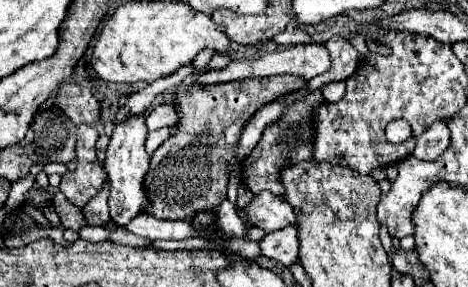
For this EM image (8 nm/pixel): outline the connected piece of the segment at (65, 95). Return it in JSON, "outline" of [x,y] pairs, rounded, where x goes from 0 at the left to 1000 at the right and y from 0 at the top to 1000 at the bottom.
{"outline":[[[160,289],[126,303],[118,366],[130,373],[160,436],[199,436],[216,415],[216,359],[207,352],[207,338],[190,310]]]}

